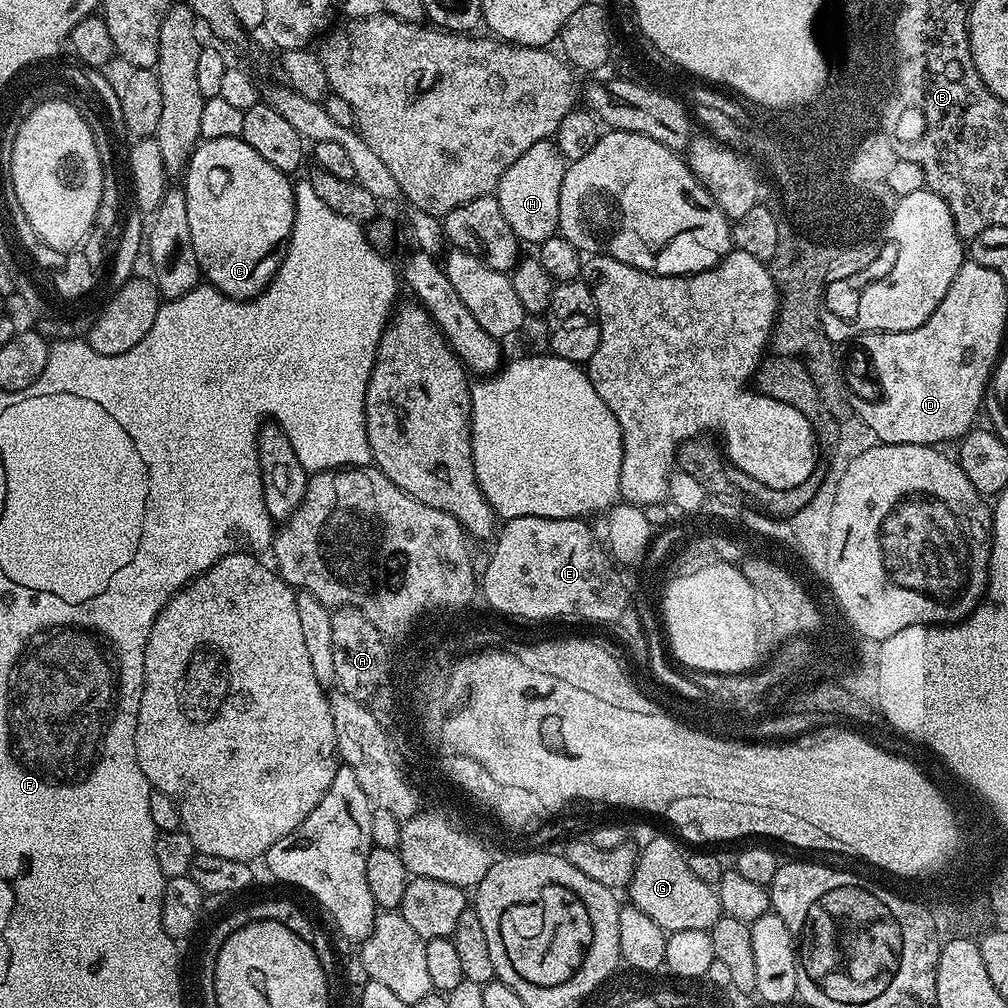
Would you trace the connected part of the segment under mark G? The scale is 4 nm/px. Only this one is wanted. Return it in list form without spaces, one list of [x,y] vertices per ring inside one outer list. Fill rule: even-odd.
[[[656,836],[644,849],[639,849],[626,895],[632,899],[629,900],[631,907],[642,910],[642,914],[658,922],[658,926],[668,934],[678,930],[708,932],[722,914],[715,887],[702,882],[702,878],[690,870],[688,856],[680,853],[668,836]]]

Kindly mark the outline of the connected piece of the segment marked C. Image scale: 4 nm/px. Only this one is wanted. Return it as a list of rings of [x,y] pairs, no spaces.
[[[239,136],[203,141],[192,152],[182,176],[190,238],[194,242],[194,254],[198,258],[203,279],[222,294],[235,300],[250,300],[263,292],[276,276],[282,259],[280,251],[292,235],[296,213],[294,184],[288,180],[291,180],[289,173],[270,166],[270,162],[266,162],[266,158],[262,158],[254,146]]]

